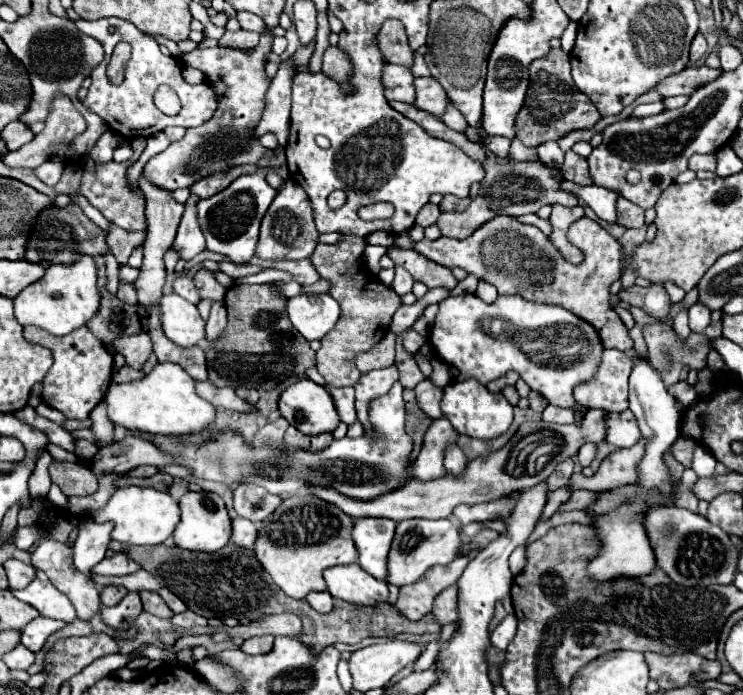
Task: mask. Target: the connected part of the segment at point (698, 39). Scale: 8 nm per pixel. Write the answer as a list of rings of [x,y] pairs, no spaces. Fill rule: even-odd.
[[[698,32],[692,40],[692,48],[690,48],[690,62],[696,64],[700,58],[704,58],[708,52],[708,44],[706,44],[706,38]]]

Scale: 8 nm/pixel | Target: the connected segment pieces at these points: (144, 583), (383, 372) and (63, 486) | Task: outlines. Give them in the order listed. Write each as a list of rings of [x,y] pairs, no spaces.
[[[138,570],[130,576],[100,576],[100,574],[92,574],[92,580],[98,586],[108,586],[108,584],[118,584],[124,586],[128,590],[158,590],[158,582],[156,578],[146,572],[146,570]]]
[[[388,366],[388,368],[380,368],[380,370],[372,370],[372,372],[364,374],[360,378],[360,382],[356,384],[356,414],[358,414],[358,420],[366,434],[374,434],[374,428],[368,420],[370,402],[374,398],[388,394],[388,390],[392,388],[392,384],[396,380],[398,380],[398,368]]]
[[[52,462],[50,476],[66,496],[90,496],[98,490],[92,470],[78,462]]]

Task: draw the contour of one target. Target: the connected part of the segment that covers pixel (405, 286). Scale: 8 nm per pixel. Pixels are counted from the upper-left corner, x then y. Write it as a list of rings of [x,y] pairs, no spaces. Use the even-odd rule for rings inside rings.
[[[396,266],[396,278],[394,278],[394,282],[392,282],[392,290],[394,290],[396,294],[404,296],[404,294],[412,292],[412,284],[414,284],[412,276],[410,276],[402,266]]]

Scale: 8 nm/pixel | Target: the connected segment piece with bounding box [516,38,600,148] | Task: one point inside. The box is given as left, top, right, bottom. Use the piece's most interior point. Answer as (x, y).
(553, 106)

